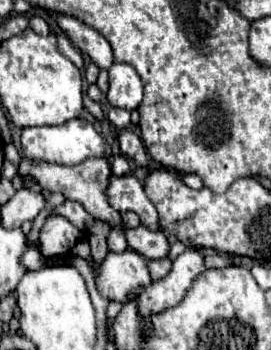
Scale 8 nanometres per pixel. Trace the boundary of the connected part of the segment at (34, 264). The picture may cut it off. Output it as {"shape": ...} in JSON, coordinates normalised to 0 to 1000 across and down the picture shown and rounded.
{"shape":[[[111,709],[103,720],[89,720],[89,737],[81,737],[96,771],[140,771],[162,760],[162,731],[140,720],[140,709]]]}

